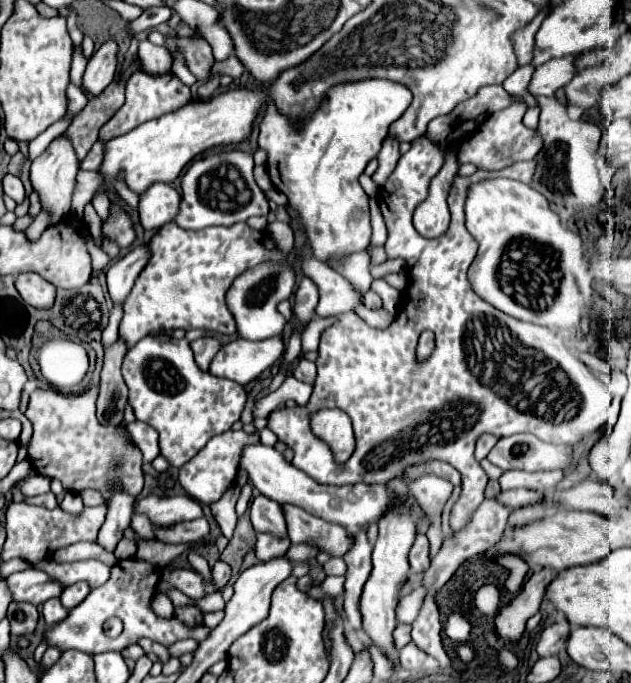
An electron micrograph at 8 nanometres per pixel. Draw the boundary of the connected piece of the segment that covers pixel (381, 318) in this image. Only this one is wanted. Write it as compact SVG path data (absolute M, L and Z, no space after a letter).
M359 304L359 306L355 308L355 314L361 316L363 320L367 320L367 324L371 324L371 326L375 326L375 328L387 328L389 322L393 320L385 310L373 312L373 310L367 310L363 304Z

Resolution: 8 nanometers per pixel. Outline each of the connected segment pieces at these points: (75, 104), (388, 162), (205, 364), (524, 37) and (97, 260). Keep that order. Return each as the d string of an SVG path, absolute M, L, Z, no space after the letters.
M69 84L69 114L77 114L79 110L85 108L85 104L87 104L85 94L77 86Z
M385 140L383 148L379 152L379 168L373 174L373 182L377 184L377 190L381 190L381 186L389 180L389 176L393 174L393 170L400 158L399 142L397 140Z
M203 336L195 342L191 342L191 348L193 348L193 354L195 354L195 362L199 364L201 370L207 370L209 368L209 362L211 358L219 352L221 348L221 340L215 338L215 336Z
M550 4L529 23L525 28L513 34L513 46L517 54L519 66L527 65L533 58L534 37L540 28L542 21L546 18L550 10Z
M89 240L89 252L91 252L91 260L93 260L93 270L95 270L95 274L103 272L103 270L107 268L107 264L111 262L109 254L107 254L107 252L101 252L91 240Z

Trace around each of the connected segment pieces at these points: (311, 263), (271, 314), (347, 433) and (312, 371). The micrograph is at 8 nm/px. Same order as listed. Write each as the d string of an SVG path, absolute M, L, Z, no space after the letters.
M305 248L305 260L303 260L303 274L313 280L313 284L319 290L319 304L317 304L317 318L327 318L343 312L351 312L359 304L357 292L353 292L351 284L335 270L331 270L327 264L321 264L315 260Z
M291 262L281 264L281 268L269 268L269 264L261 264L261 268L253 268L253 272L245 272L233 282L233 288L227 292L227 304L237 320L237 332L247 340L265 340L283 332L285 318L277 310L281 300L287 300L293 294L295 272Z
M343 410L315 412L311 416L311 428L321 440L325 440L331 446L339 462L345 462L351 456L355 448L355 438L351 430L351 420Z
M301 360L299 366L295 368L293 376L305 384L313 384L315 382L315 376L317 376L317 368L315 368L315 362L309 362L309 360Z

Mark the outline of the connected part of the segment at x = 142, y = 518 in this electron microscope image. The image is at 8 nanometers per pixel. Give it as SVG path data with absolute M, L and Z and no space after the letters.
M135 514L131 520L131 528L141 536L141 538L155 538L153 534L153 524L147 514Z

